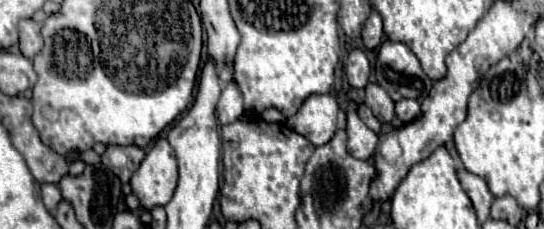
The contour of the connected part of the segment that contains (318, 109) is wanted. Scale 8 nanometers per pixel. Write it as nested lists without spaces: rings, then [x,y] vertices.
[[[310,95],[286,125],[304,135],[310,143],[324,145],[336,133],[336,113],[338,103],[332,95]]]

